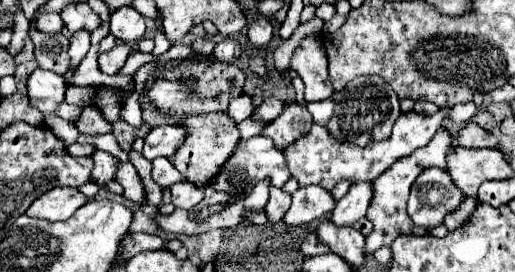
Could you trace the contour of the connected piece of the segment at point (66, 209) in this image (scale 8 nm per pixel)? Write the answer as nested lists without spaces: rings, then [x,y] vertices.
[[[57,187],[41,195],[37,201],[33,201],[33,205],[27,209],[25,215],[47,221],[65,221],[85,203],[87,197],[79,189]]]

